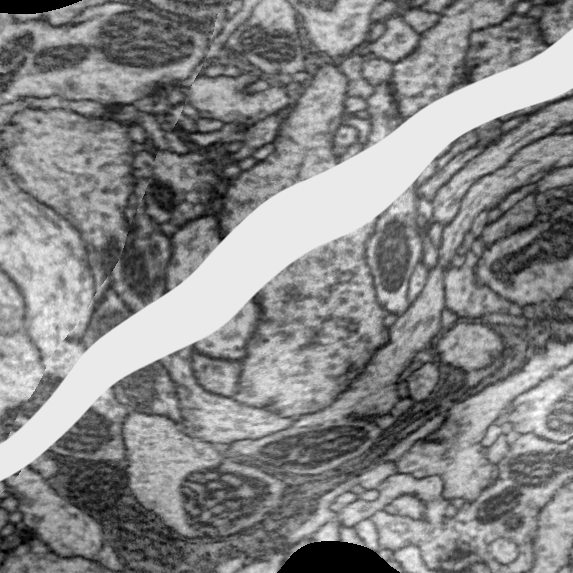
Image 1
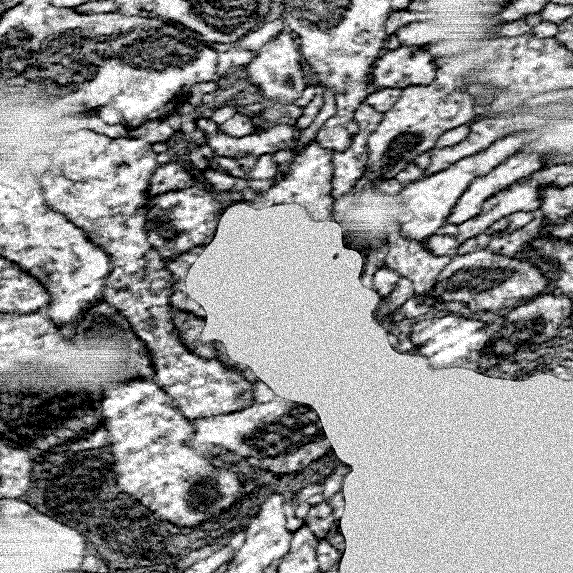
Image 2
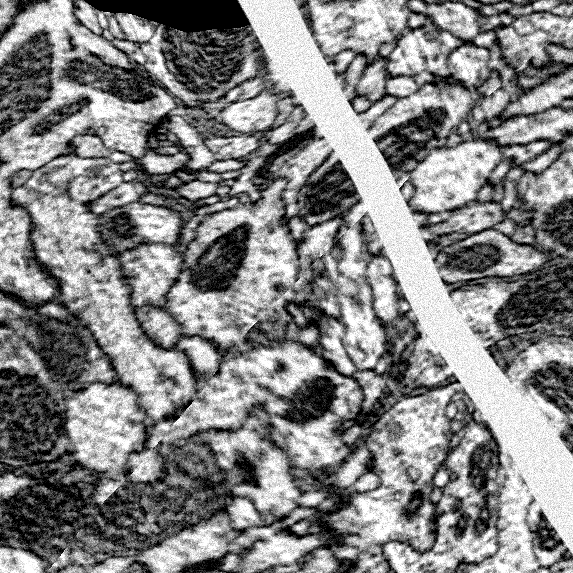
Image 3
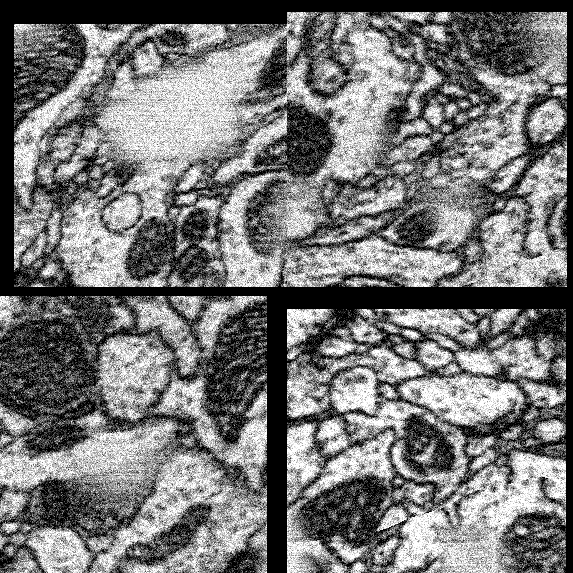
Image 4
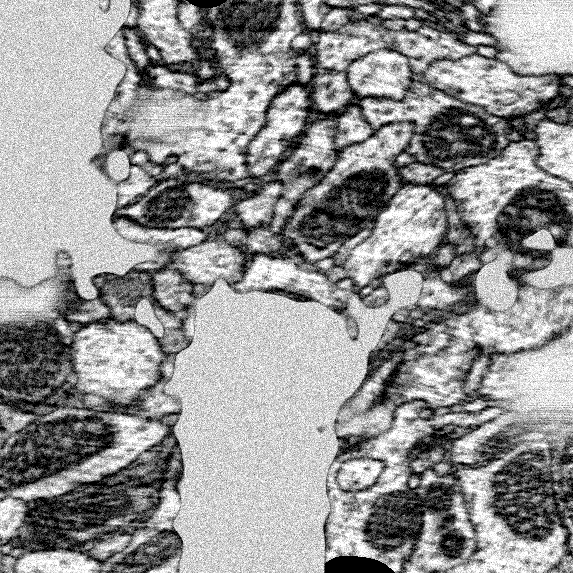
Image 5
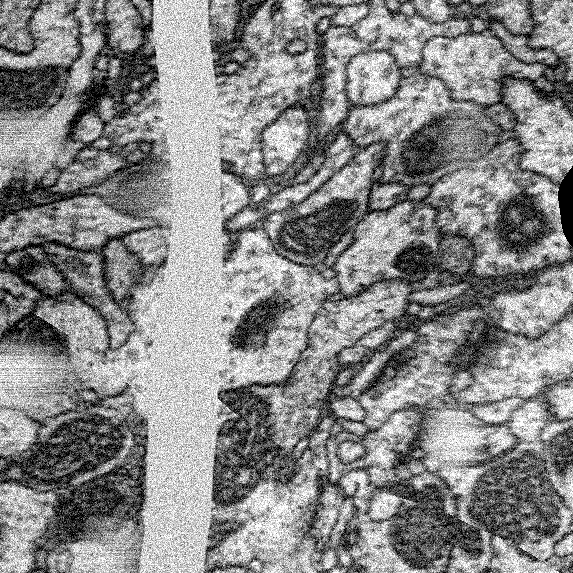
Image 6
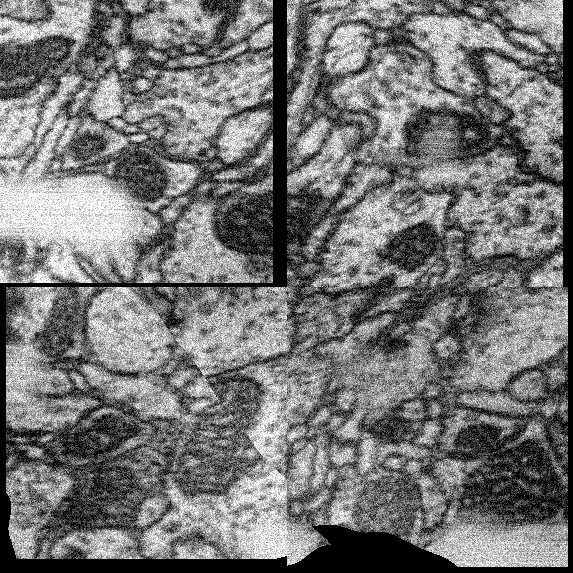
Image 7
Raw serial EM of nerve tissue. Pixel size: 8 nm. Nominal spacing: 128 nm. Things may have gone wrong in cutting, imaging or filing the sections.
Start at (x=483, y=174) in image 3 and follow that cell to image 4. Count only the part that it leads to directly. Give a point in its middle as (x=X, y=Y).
(x=426, y=534)

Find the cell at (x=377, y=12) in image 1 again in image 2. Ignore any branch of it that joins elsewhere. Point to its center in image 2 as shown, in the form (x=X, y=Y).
(x=398, y=19)

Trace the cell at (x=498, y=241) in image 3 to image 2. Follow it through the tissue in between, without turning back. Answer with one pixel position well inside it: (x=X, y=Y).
(x=488, y=282)

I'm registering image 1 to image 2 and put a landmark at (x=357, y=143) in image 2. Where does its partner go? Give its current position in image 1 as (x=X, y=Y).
(x=353, y=112)

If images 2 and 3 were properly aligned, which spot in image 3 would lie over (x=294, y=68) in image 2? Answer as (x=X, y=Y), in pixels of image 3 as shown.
(x=264, y=103)

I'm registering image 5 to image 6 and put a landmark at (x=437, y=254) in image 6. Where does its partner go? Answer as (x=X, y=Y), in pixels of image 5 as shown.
(x=449, y=243)

